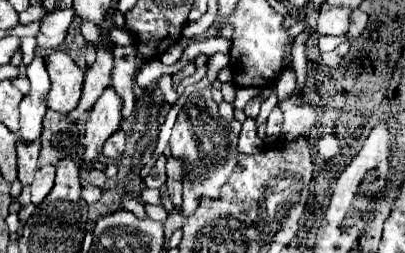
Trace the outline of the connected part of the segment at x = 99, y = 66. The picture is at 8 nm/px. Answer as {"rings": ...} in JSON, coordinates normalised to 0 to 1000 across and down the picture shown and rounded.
{"rings":[[[240,182],[240,237],[230,261],[215,269],[210,285],[210,324],[205,324],[205,372],[190,435],[180,435],[165,455],[173,482],[183,482],[200,458],[215,458],[225,443],[225,419],[240,403],[240,387],[254,372],[254,356],[274,332],[279,316],[279,213],[259,182]]]}

